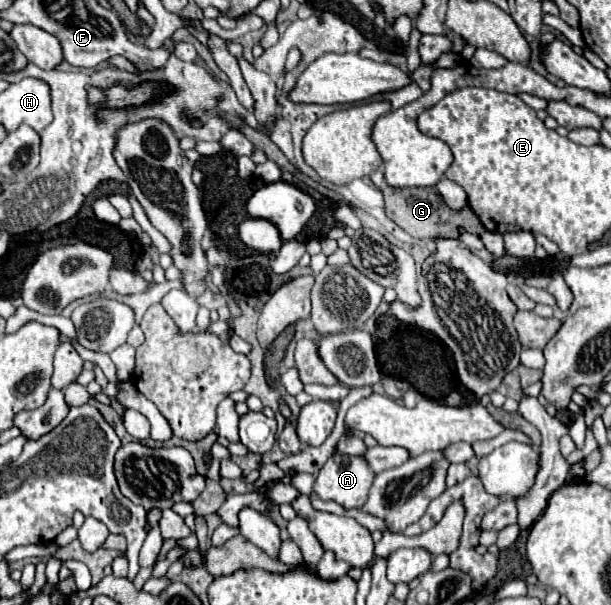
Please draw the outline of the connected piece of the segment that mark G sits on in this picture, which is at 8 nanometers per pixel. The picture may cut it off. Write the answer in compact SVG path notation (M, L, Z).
M389 186L383 190L383 196L385 196L387 216L413 238L429 238L429 240L455 238L459 240L461 226L475 236L481 236L485 232L481 220L475 216L475 212L469 206L461 210L447 208L447 204L443 204L443 198L435 192L435 188L391 188Z

